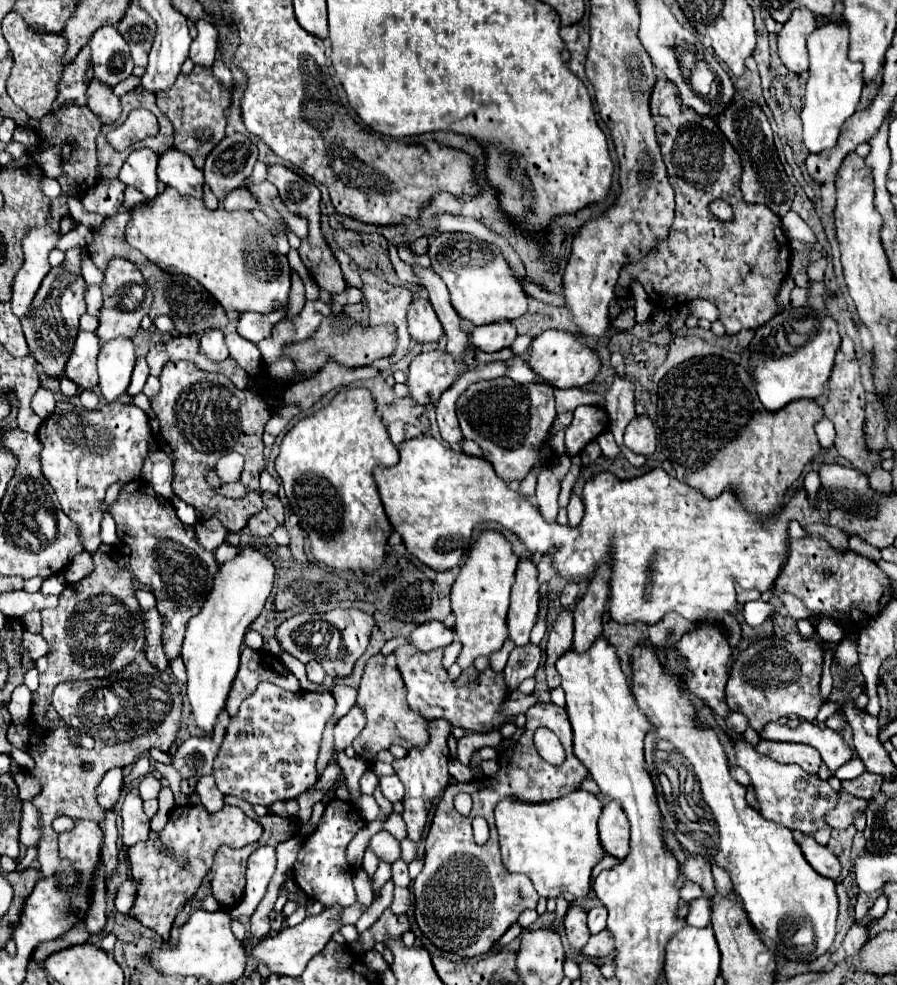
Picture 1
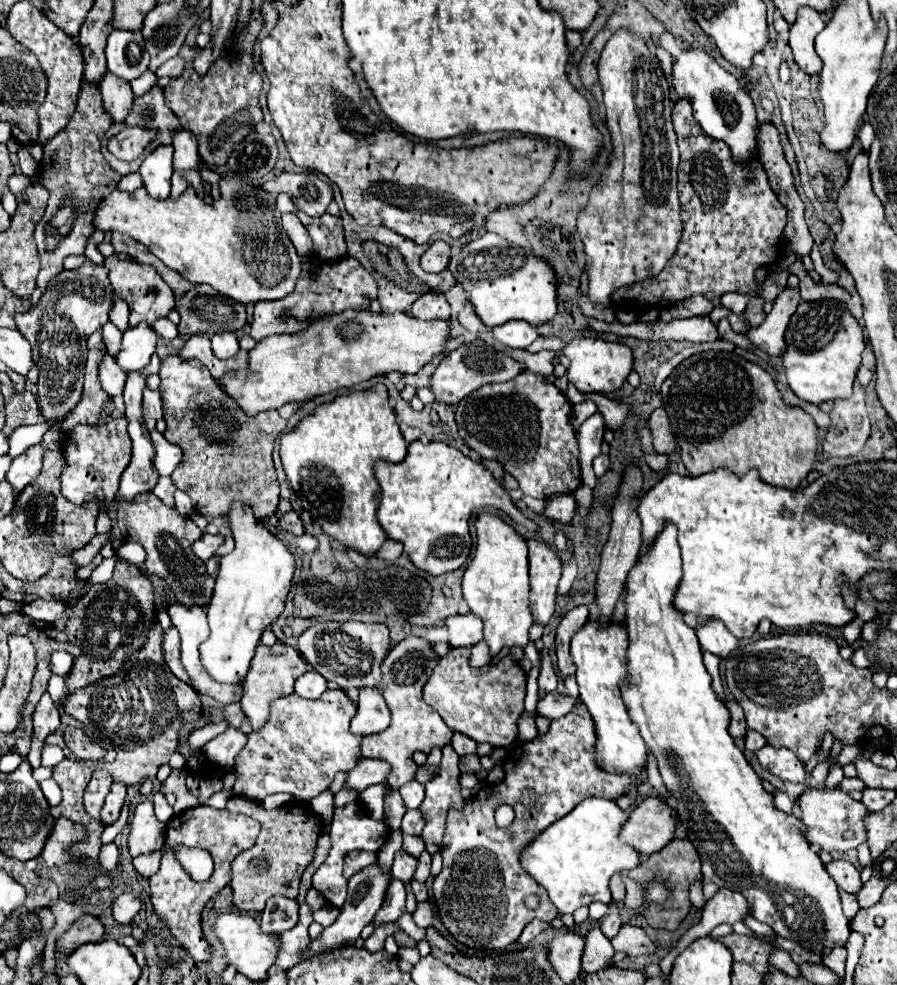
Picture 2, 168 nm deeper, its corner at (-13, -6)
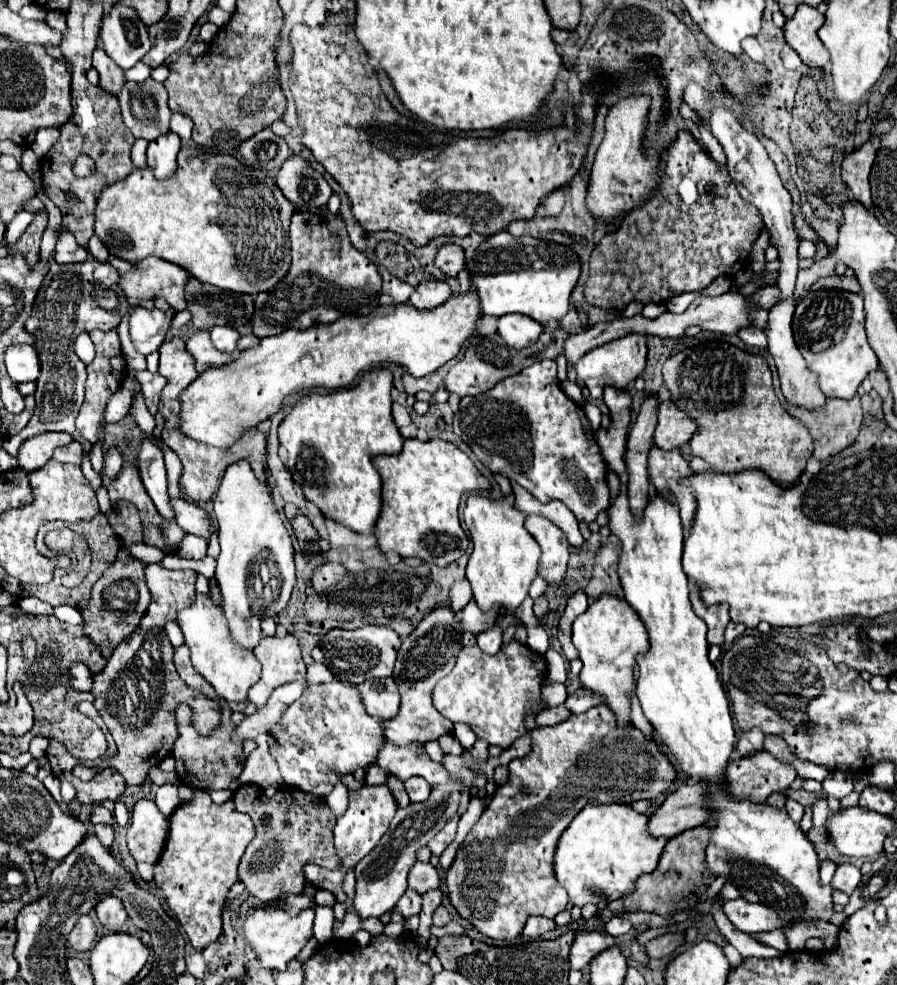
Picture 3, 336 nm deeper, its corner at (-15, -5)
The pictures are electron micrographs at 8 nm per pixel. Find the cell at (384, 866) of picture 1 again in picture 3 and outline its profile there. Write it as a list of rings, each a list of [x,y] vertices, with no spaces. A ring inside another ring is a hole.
[[[407,889],[403,893],[403,897],[399,899],[399,903],[395,905],[395,911],[401,913],[403,917],[411,917],[411,915],[417,915],[421,911],[421,895]]]

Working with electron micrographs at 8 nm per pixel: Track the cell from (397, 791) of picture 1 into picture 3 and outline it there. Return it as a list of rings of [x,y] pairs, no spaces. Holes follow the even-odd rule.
[[[421,777],[407,779],[405,789],[407,789],[407,795],[411,801],[425,801],[425,799],[429,799],[429,793],[431,793],[431,785]]]

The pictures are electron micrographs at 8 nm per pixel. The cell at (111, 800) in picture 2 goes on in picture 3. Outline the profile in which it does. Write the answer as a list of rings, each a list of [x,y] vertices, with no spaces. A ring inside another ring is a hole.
[[[97,805],[91,813],[91,821],[93,823],[103,823],[103,825],[113,825],[113,813],[107,807]]]

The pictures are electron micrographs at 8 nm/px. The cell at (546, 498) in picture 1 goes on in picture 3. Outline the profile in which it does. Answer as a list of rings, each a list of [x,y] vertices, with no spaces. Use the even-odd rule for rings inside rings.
[[[547,651],[545,653],[547,659],[547,677],[549,681],[555,683],[565,683],[565,659],[557,653],[557,651]]]

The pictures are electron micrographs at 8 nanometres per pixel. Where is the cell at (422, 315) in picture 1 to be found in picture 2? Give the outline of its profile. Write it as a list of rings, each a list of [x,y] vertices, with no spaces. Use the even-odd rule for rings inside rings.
[[[429,290],[413,302],[411,314],[419,320],[435,320],[435,318],[449,320],[449,302],[443,292]]]

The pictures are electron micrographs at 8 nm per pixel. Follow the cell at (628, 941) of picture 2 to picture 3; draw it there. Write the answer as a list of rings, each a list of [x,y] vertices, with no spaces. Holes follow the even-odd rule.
[[[667,933],[667,935],[661,935],[661,937],[651,939],[645,945],[645,953],[649,957],[653,957],[653,959],[659,959],[659,957],[671,955],[681,945],[683,945],[683,933]]]

